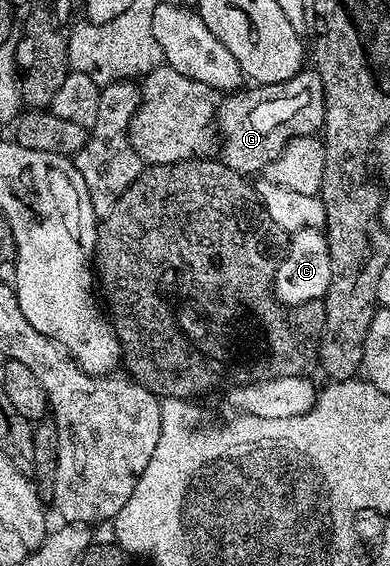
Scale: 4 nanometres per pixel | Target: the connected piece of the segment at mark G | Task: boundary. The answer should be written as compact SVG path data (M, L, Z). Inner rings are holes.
M302 69L287 82L258 84L246 89L232 92L224 98L218 110L217 123L223 131L223 151L220 158L229 168L244 175L262 172L275 157L281 155L289 140L299 136L314 136L324 128L326 101L325 83L315 69Z

